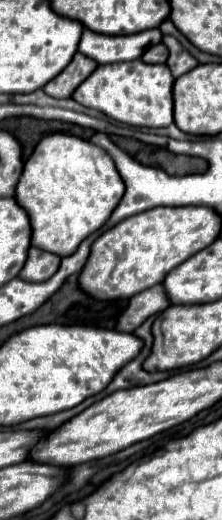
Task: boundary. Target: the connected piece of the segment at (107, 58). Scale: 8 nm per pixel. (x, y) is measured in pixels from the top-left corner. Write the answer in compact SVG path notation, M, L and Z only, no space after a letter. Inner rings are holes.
M159 28L143 30L129 36L105 36L91 30L83 30L79 52L93 58L97 64L113 64L113 62L129 62L141 58L147 46L161 42Z

